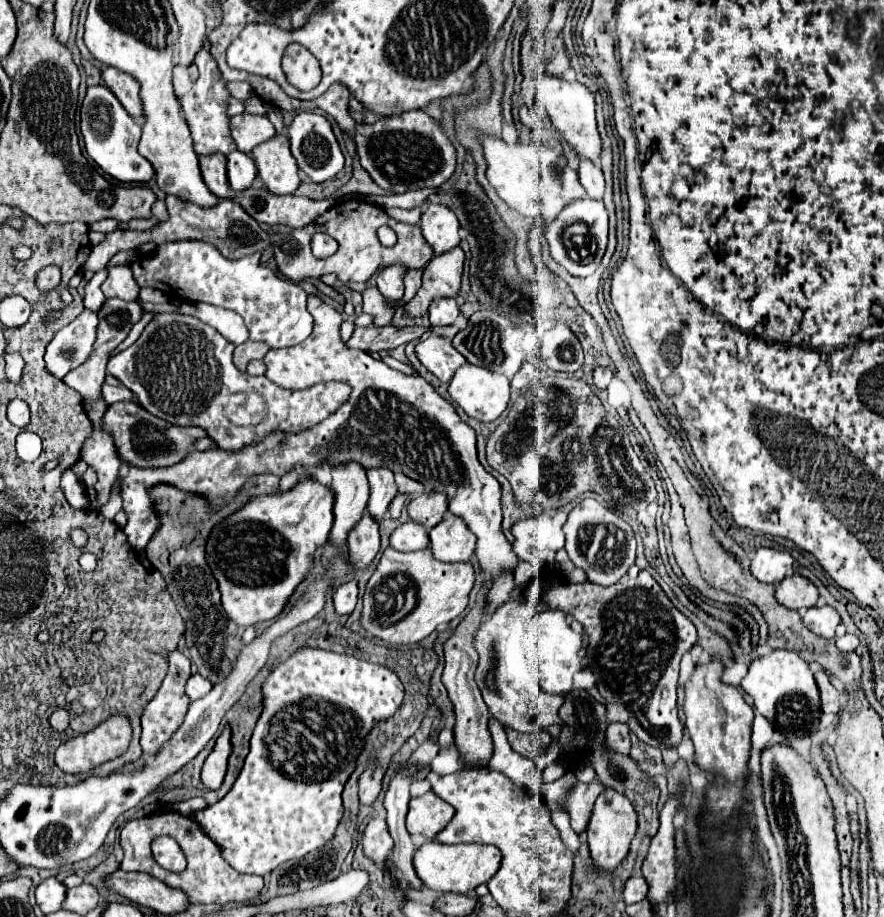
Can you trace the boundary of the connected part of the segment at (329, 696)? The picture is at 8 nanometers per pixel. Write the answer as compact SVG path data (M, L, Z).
M300 649L289 659L280 663L262 683L262 715L256 723L256 727L250 739L250 753L246 757L246 763L242 767L242 773L238 775L234 787L228 791L228 795L224 799L220 799L218 803L196 811L194 813L194 821L202 827L202 831L206 831L206 835L210 835L210 839L222 849L222 857L240 873L252 873L252 875L266 875L272 873L280 863L284 861L292 861L292 859L302 859L306 857L310 851L324 847L326 843L330 843L334 839L336 827L344 815L344 807L342 807L342 791L344 785L348 781L348 777L354 773L356 769L356 761L364 749L364 739L366 735L382 721L390 721L394 717L394 713L398 711L398 707L402 705L402 697L404 697L404 687L398 679L398 675L394 671L390 671L388 667L382 665L374 665L362 659L358 659L352 655L338 655L332 651L323 649Z

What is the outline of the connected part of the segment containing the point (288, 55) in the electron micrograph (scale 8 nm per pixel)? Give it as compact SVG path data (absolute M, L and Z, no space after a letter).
M294 43L287 47L282 65L288 81L301 91L315 88L321 80L321 69L316 58L304 47Z

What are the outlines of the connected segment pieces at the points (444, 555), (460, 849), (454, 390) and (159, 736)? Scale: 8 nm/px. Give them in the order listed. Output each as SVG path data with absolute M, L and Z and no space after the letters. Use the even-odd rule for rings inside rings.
M452 513L444 515L436 527L430 529L430 549L438 561L458 563L468 561L474 553L476 537L468 531L464 521Z
M426 843L414 855L414 869L416 875L424 881L424 885L432 891L440 893L468 893L474 891L478 885L488 883L494 873L500 869L502 853L494 845L478 845L478 843L464 843L464 845L444 845L444 843Z
M462 365L448 387L450 397L482 423L498 419L510 401L510 381L484 367Z
M172 651L170 657L170 669L158 689L158 693L154 695L154 699L146 705L144 713L142 713L142 737L140 737L140 747L146 755L156 755L160 751L160 747L172 739L172 735L178 731L178 727L182 725L186 713L188 713L188 705L190 699L184 693L184 683L190 677L190 659L184 657L178 651Z

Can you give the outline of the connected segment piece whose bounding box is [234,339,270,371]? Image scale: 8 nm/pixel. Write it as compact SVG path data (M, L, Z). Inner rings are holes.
M244 341L242 345L238 345L234 349L234 365L240 369L240 371L246 371L246 365L248 361L252 359L262 359L264 353L268 351L270 347L264 345L264 343L256 343L256 341Z

